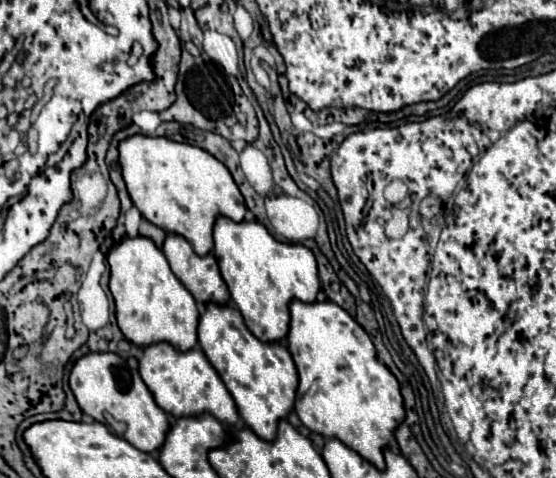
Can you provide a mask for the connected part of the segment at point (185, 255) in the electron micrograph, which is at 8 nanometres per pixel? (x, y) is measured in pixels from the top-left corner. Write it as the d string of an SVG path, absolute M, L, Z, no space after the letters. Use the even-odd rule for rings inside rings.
M174 233L166 235L162 251L168 257L174 275L182 281L182 285L198 303L230 303L230 293L220 277L218 263L212 253L204 257L196 255L192 245L184 237Z

